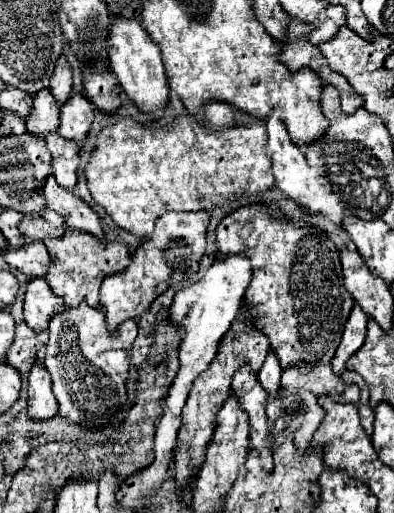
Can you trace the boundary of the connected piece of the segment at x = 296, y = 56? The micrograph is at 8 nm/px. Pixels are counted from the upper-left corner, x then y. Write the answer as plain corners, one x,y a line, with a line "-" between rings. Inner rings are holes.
292,18
290,28
288,28
288,44
282,46
282,62
292,72
298,72
302,68
314,70
324,82
338,88
338,92
342,94
342,110
348,114
356,112
358,108
364,106
362,96
348,96
346,98
346,92
354,92
354,88
348,84
346,78
342,78
340,74
330,70
322,52
314,44
310,44
310,40
308,40
310,32
312,32
312,28
308,24
-
346,102
348,102
348,106
346,106

